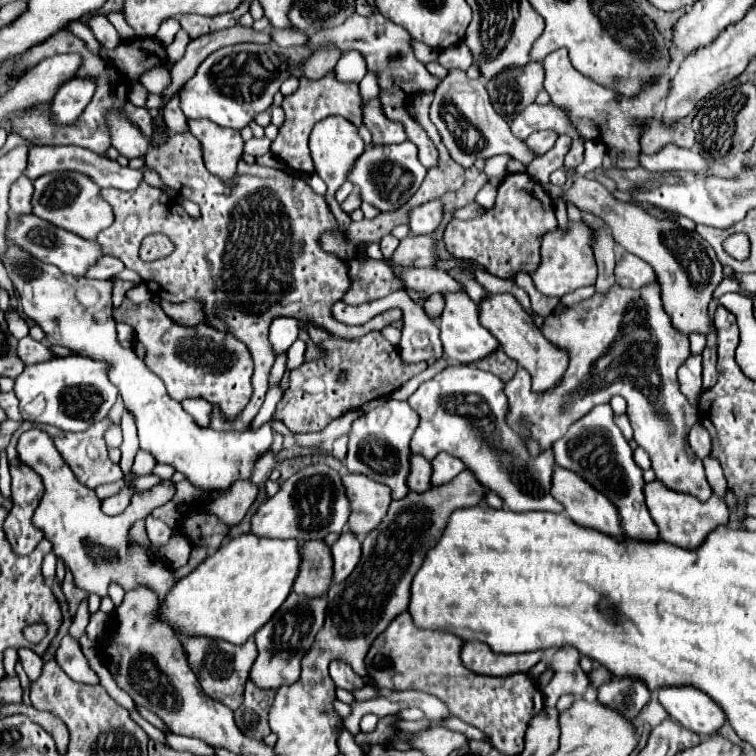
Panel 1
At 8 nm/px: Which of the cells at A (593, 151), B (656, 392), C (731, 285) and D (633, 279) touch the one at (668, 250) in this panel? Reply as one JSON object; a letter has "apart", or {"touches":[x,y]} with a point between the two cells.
{"A":{"touches":[577,172]},"B":{"touches":[667,314]},"C":{"touches":[717,286]},"D":{"touches":[643,261]}}

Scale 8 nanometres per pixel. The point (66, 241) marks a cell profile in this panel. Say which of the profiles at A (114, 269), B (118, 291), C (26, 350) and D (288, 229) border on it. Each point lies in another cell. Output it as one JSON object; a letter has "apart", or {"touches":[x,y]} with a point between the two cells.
{"A":{"touches":[91,264]},"B":"apart","C":"apart","D":{"touches":[98,247]}}

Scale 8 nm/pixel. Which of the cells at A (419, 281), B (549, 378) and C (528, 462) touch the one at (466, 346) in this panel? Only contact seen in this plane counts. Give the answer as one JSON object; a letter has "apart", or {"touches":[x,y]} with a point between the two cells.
{"A":{"touches":[455,292]},"B":{"touches":[488,329]},"C":{"touches":[461,364]}}

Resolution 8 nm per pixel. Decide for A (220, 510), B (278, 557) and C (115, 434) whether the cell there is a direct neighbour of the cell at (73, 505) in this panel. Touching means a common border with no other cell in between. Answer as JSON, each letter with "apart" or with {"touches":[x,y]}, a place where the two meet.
{"A":"apart","B":{"touches":[169,592]},"C":"apart"}

